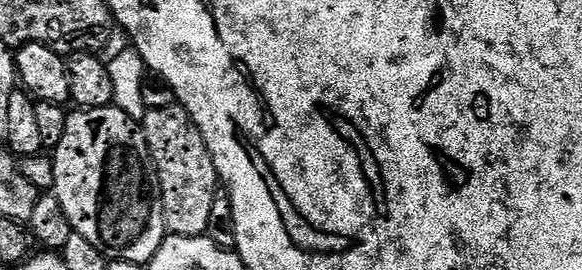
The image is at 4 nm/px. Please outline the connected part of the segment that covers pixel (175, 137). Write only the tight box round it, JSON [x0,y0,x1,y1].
[140,105,220,236]

